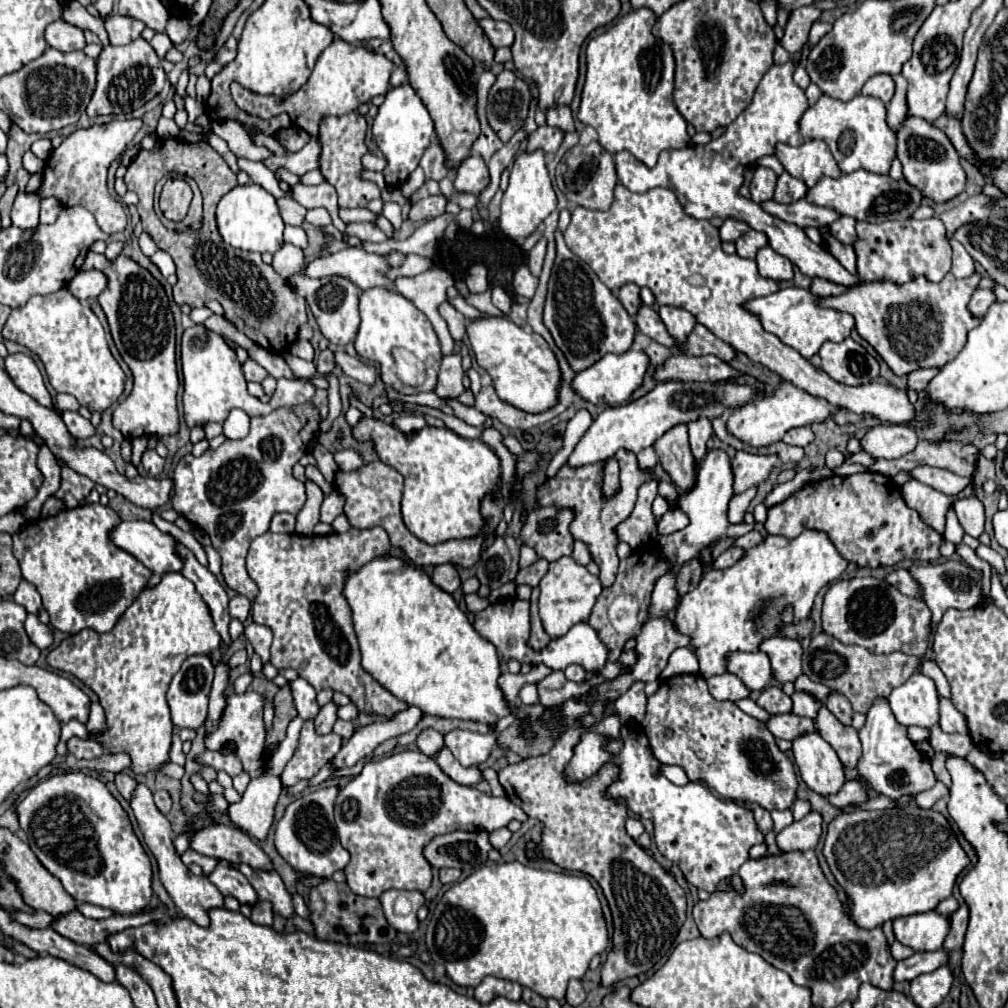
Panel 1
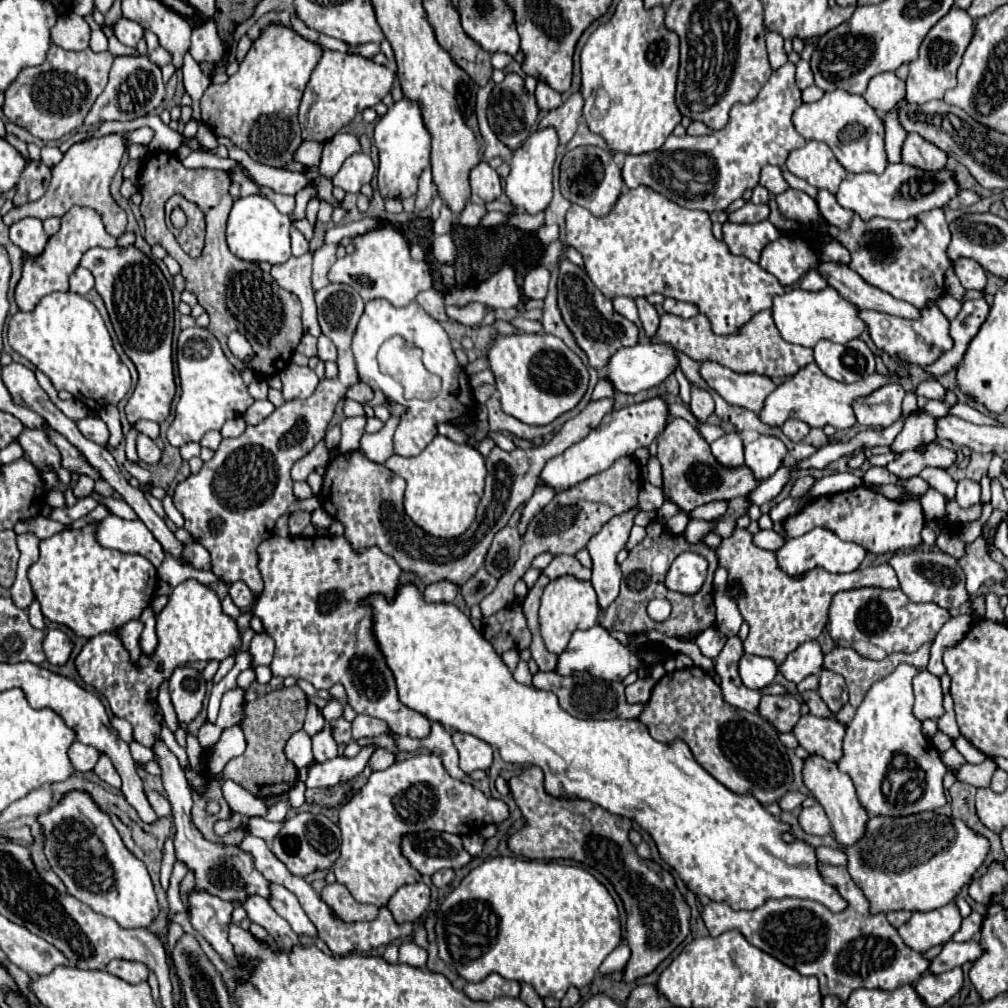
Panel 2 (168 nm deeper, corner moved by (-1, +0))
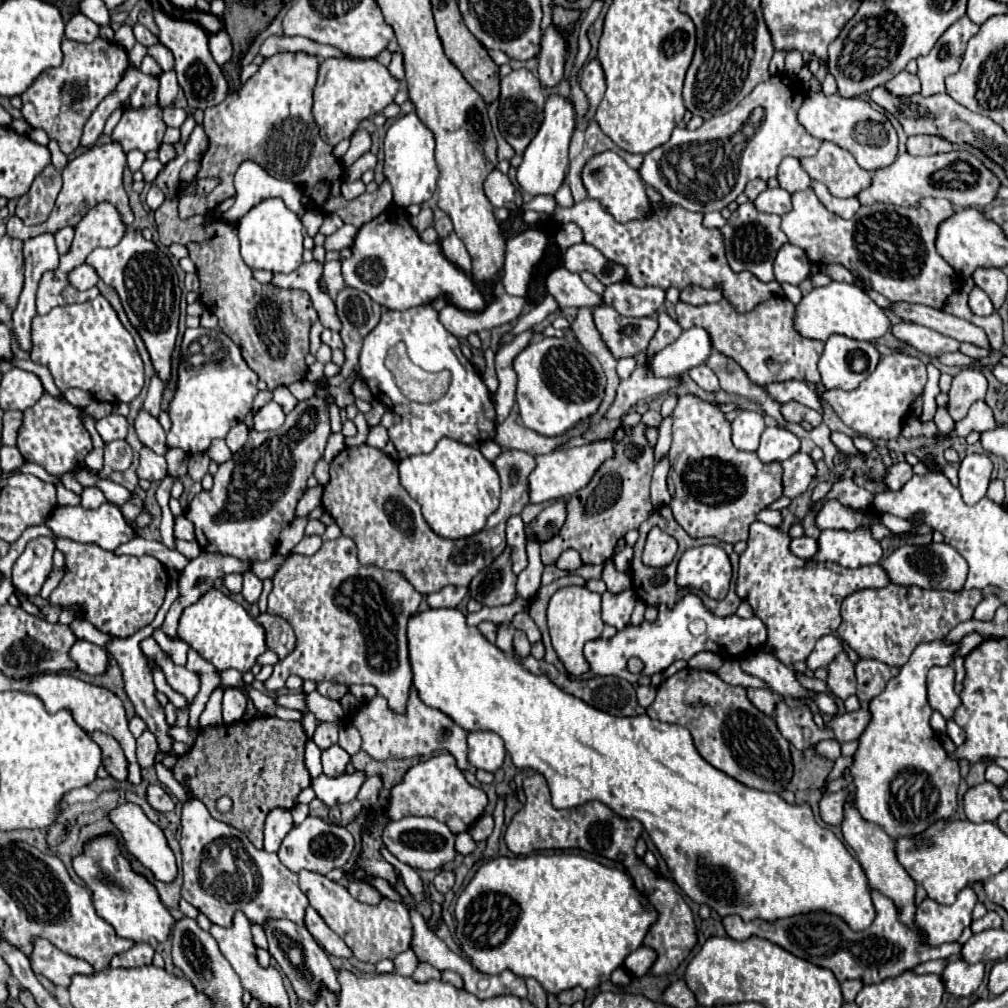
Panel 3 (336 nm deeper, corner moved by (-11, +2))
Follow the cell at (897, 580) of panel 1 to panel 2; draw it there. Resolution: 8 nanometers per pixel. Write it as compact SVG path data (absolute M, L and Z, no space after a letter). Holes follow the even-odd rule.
M736 529L730 537L722 539L722 543L716 547L716 555L718 555L718 563L728 569L730 579L738 579L742 591L746 593L744 597L740 597L736 601L744 621L750 625L748 639L744 641L744 651L752 653L752 655L760 655L760 657L770 657L776 663L782 663L786 659L786 655L790 651L794 651L800 643L812 641L822 633L824 625L828 622L828 605L831 604L832 597L838 591L856 589L856 587L882 587L882 589L898 589L900 587L898 577L896 577L894 569L890 569L888 563L878 565L878 567L858 569L858 571L852 571L852 573L846 573L846 575L834 575L834 573L828 573L824 569L812 569L802 579L792 579L784 571L780 571L780 567L776 563L776 555L772 551L760 549L752 543L752 535L746 529Z

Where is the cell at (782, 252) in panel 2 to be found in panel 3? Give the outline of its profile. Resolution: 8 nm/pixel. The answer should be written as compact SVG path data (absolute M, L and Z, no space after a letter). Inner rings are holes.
M782 245L782 249L776 255L774 261L774 275L780 283L800 285L810 273L810 261L806 259L806 253L796 245Z

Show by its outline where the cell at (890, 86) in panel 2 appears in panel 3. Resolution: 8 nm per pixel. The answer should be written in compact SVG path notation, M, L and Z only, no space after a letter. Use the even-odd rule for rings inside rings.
M900 71L894 79L886 83L886 89L892 95L914 95L920 93L920 79L908 71Z

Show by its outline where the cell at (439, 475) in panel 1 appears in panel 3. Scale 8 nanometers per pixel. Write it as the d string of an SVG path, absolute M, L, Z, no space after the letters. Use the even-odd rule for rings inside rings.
M442 439L434 451L414 455L400 461L400 483L422 507L426 523L432 531L446 539L476 535L484 529L486 519L498 509L500 479L494 465L478 451L478 447Z

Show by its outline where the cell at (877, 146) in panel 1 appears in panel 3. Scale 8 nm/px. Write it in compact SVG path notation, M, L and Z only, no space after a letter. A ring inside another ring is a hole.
M810 93L798 111L798 123L816 139L832 141L842 149L850 151L856 157L858 165L866 171L888 167L898 155L896 129L892 127L886 115L872 109L870 103L862 99L844 99L840 95Z

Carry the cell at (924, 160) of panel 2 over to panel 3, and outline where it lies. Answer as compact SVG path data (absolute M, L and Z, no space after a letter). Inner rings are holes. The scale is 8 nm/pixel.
M914 135L908 137L906 149L910 155L932 155L952 151L952 143L948 143L948 139L940 139L940 135Z

